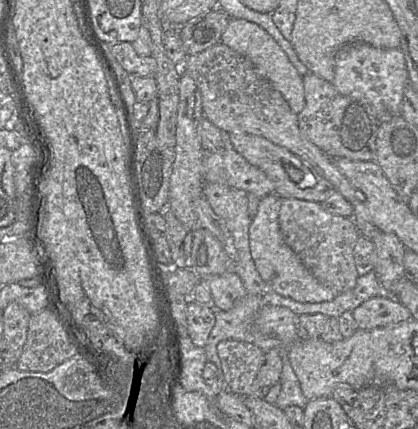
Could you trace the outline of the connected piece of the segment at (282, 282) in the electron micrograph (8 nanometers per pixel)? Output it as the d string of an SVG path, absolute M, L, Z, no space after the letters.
M275 193L261 198L249 227L250 253L259 275L277 294L297 302L319 303L334 299L338 293L320 284L285 243L279 226L280 207L281 198Z

